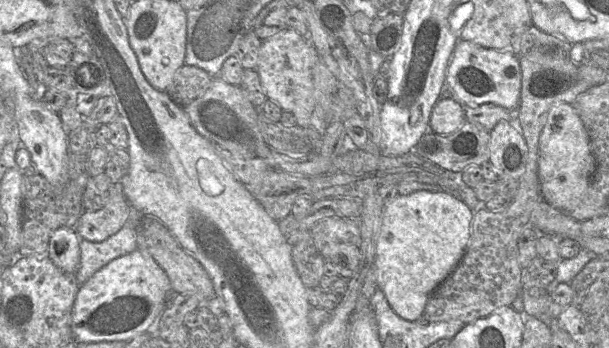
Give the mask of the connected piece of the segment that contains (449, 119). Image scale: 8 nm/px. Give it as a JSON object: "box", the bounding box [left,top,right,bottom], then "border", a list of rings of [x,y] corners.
{"box":[429,87,466,135],"border":[[[446,87],[445,93],[435,104],[429,122],[430,129],[439,135],[454,133],[466,121],[463,106],[447,93]]]}

